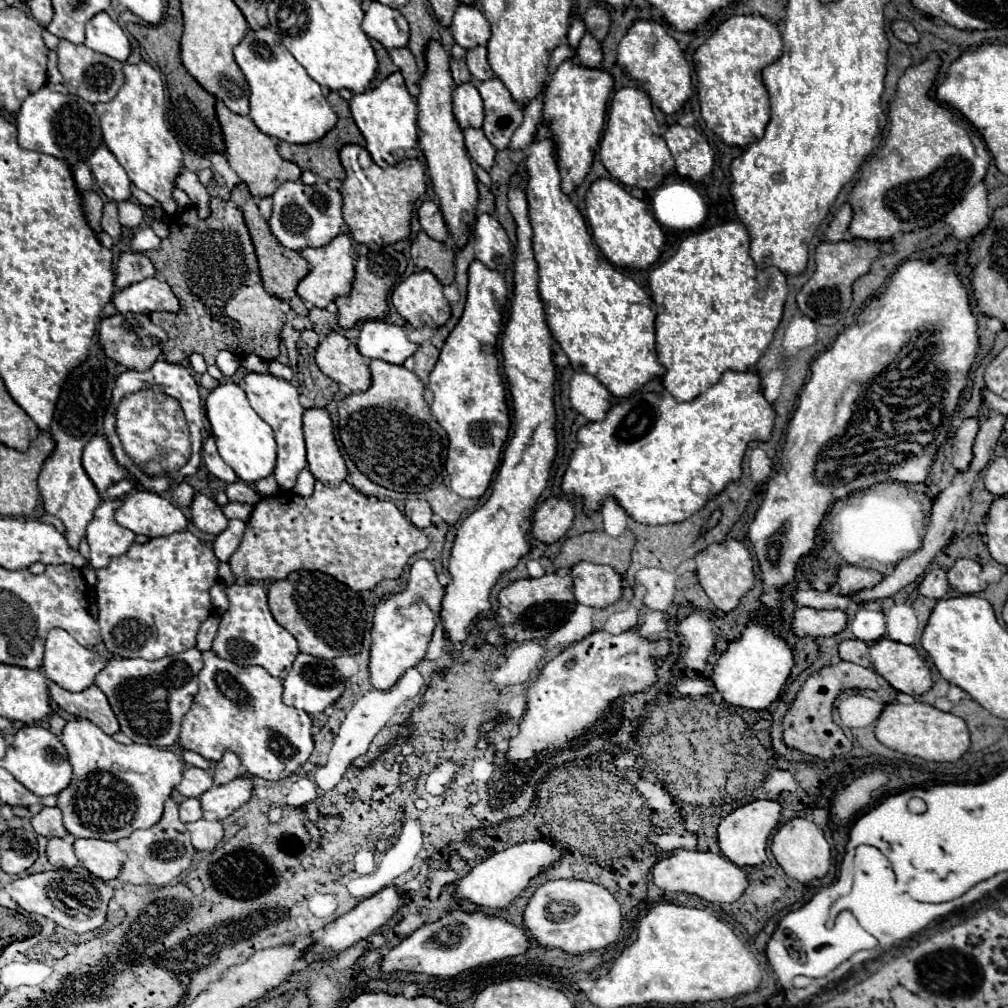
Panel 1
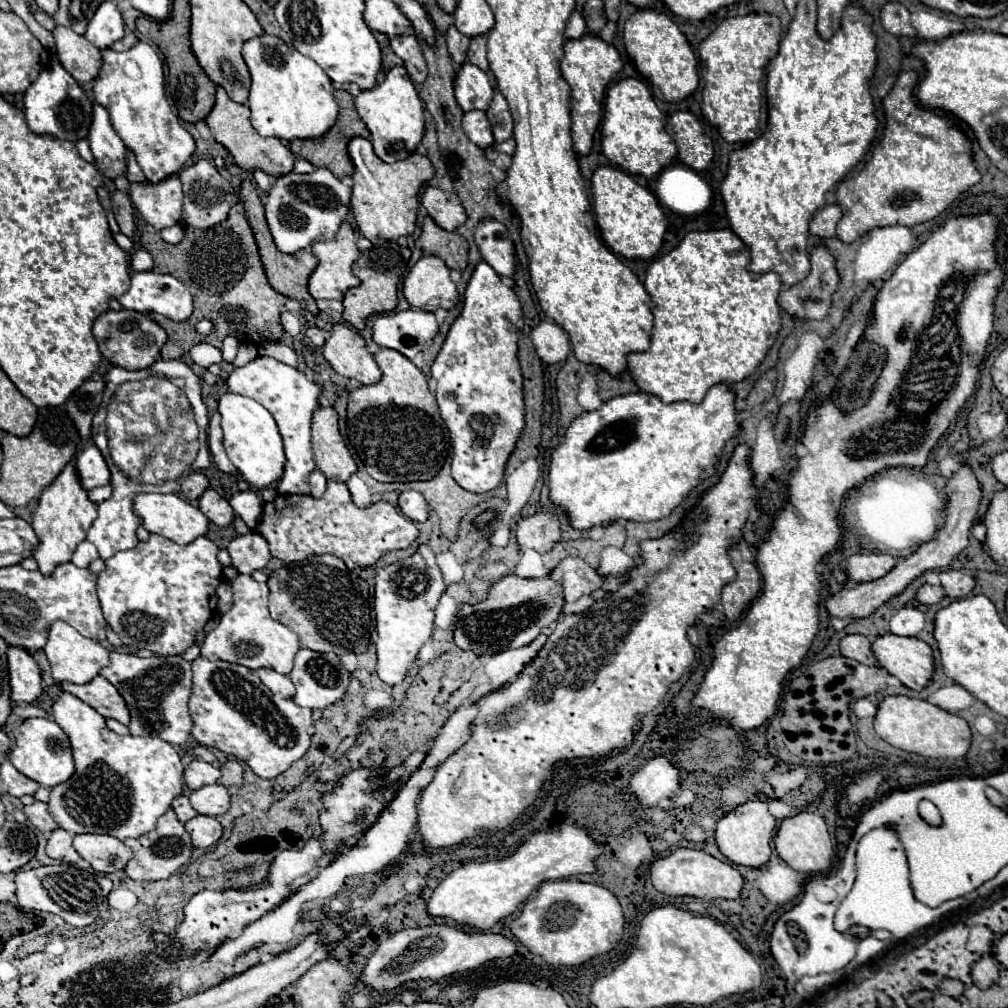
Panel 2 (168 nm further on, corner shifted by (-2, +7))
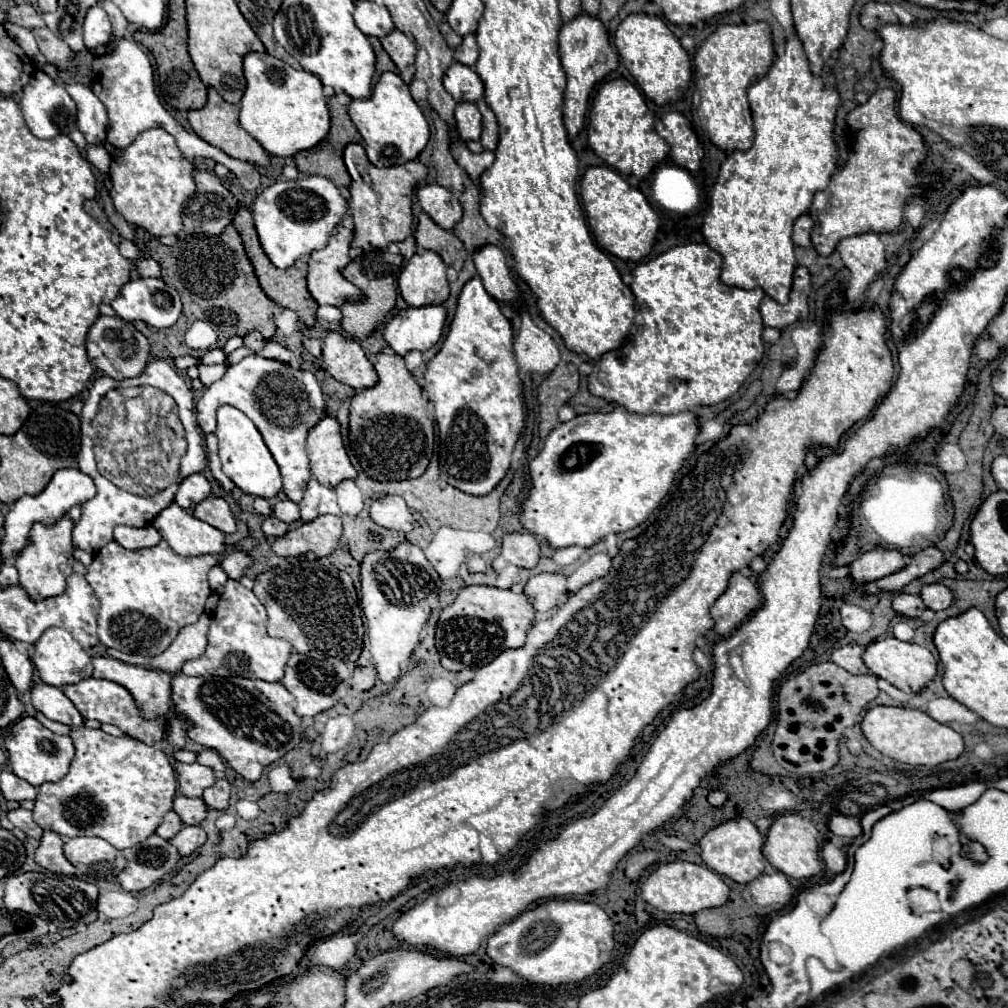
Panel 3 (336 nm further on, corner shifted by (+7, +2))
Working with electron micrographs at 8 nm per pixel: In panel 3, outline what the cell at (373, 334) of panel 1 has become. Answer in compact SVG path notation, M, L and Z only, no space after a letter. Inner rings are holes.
M441 305L429 307L407 307L403 313L391 317L383 327L385 343L397 353L407 355L409 351L427 351L431 349L443 333L445 309Z

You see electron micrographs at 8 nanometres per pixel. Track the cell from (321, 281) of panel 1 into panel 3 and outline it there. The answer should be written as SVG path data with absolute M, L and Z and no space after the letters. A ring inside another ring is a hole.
M337 225L331 233L329 243L319 249L313 251L309 255L309 275L307 275L307 289L311 293L311 297L317 301L317 305L333 305L333 307L341 307L347 301L357 301L361 299L361 291L357 291L357 287L353 287L353 283L349 283L343 275L341 269L351 261L349 257L349 245L351 245L353 233L349 229L345 229L343 225Z

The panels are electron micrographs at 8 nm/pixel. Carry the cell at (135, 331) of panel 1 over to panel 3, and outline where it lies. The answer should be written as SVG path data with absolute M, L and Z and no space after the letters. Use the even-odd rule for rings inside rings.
M97 317L87 333L87 355L89 361L101 369L105 375L121 381L133 375L141 375L149 361L149 341L141 331L133 327L133 323L123 321L121 317Z

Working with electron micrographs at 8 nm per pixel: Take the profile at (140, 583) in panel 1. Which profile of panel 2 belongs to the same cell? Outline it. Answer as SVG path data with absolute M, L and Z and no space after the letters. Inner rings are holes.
M152 534L148 542L138 542L138 546L114 554L106 560L106 568L98 576L98 598L106 622L128 648L146 648L160 656L182 654L192 646L194 634L214 618L218 600L216 586L222 582L222 566L216 554L218 546L206 536L196 538L192 544L180 546L158 534Z

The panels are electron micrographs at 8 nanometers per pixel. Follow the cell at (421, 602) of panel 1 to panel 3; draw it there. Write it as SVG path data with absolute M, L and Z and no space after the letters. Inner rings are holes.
M401 543L393 551L367 553L361 563L361 607L367 617L367 633L377 675L383 683L393 683L401 665L411 657L419 643L419 633L435 607L439 575L413 543Z

